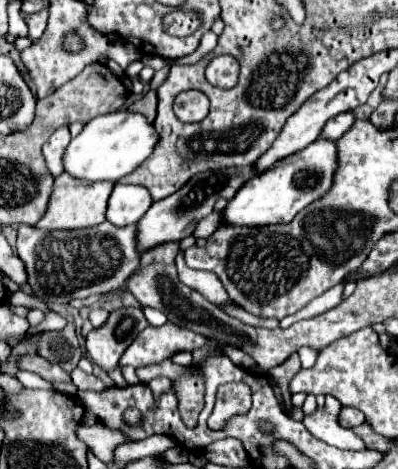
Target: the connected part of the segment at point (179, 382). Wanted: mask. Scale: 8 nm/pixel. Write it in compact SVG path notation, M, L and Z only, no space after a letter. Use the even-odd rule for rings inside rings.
M165 360L157 366L137 368L137 376L143 384L149 384L157 376L167 376L173 382L183 422L189 428L197 426L197 418L199 418L199 412L203 410L203 396L205 396L203 374L199 374L197 368L179 366L175 362Z

